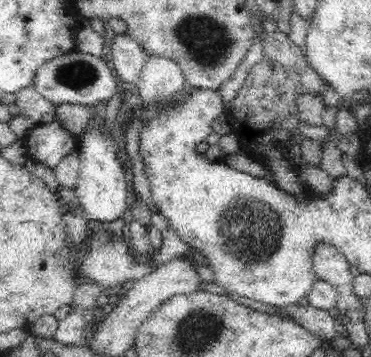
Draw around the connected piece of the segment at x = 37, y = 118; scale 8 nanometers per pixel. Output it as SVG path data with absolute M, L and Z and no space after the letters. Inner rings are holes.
M28 86L17 95L16 105L19 113L28 117L36 125L45 125L56 120L56 105L47 101L40 93Z

